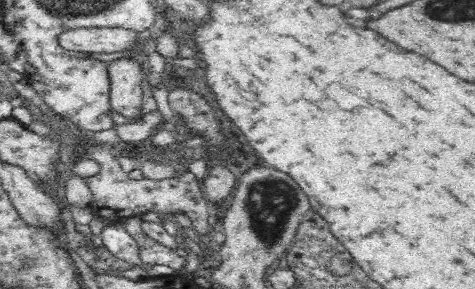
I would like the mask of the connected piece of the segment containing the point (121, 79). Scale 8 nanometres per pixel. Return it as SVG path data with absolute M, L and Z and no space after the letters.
M117 58L107 62L107 78L109 78L109 104L111 108L125 116L125 118L139 118L143 112L143 80L145 80L145 70L135 58Z

